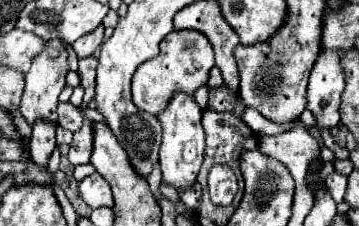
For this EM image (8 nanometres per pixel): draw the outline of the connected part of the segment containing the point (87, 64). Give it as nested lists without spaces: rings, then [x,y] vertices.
[[[83,57],[79,59],[79,75],[81,75],[81,85],[85,89],[85,97],[83,97],[83,105],[89,103],[89,99],[95,95],[95,69],[97,69],[97,57]]]

